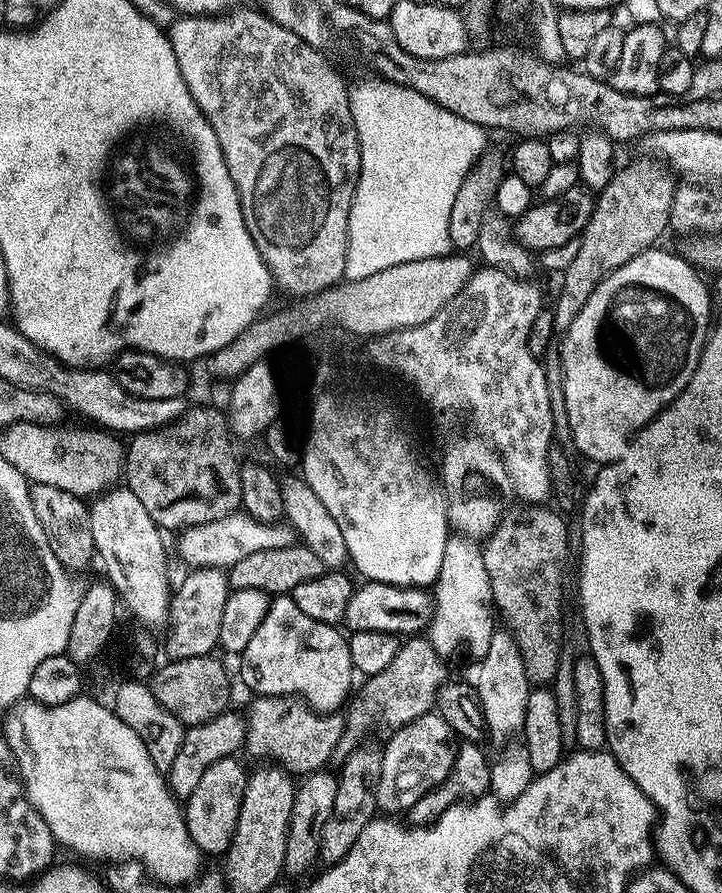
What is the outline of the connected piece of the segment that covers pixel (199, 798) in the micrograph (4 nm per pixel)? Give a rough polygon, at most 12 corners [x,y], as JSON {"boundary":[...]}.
{"boundary":[[236,756],[214,762],[183,805],[190,838],[219,857],[246,783]]}

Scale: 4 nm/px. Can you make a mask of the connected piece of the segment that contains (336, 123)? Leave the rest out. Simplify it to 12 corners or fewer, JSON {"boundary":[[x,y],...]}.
{"boundary":[[252,8],[168,32],[275,287],[344,280],[349,85]]}

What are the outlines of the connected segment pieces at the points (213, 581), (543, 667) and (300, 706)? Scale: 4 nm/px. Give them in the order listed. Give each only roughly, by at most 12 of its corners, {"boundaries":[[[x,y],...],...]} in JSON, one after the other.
{"boundaries":[[[192,568],[170,596],[168,660],[217,651],[230,593],[219,568]],[[509,507],[483,541],[532,686],[562,659],[568,524]],[[256,696],[244,748],[300,778],[335,755],[344,716]]]}

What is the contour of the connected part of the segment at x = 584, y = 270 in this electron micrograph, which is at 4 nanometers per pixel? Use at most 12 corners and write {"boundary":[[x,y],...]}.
{"boundary":[[644,160],[598,192],[557,313],[669,227],[677,190]]}

